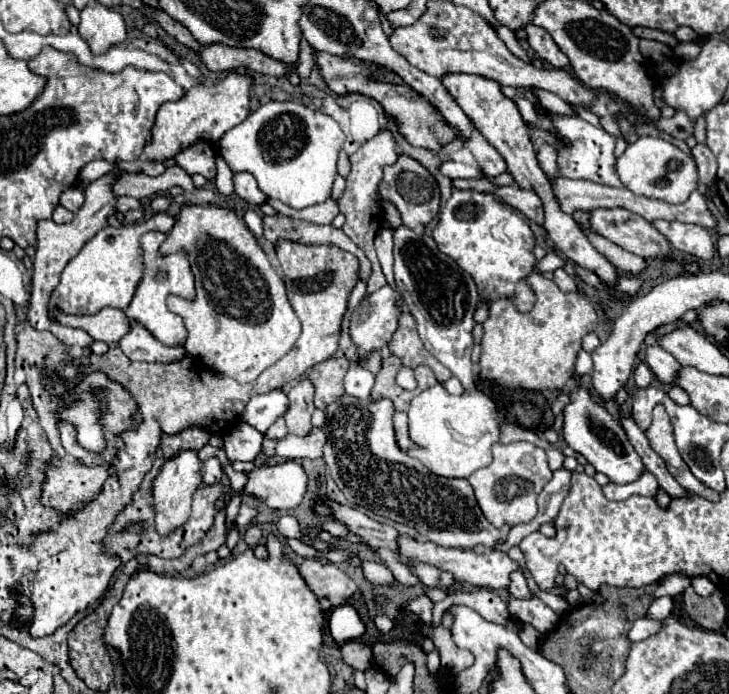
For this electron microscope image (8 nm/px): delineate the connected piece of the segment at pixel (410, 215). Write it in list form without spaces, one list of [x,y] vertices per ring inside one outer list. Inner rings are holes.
[[[399,154],[395,164],[383,168],[383,178],[381,178],[381,184],[379,184],[379,196],[383,200],[395,204],[395,208],[399,210],[399,214],[403,218],[403,224],[407,228],[425,226],[439,212],[437,182],[433,180],[433,176],[417,160],[405,156],[405,154]]]

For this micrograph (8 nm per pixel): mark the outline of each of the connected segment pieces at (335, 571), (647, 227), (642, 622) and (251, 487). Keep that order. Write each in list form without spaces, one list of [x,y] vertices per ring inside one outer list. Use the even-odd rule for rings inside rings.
[[[307,558],[299,566],[299,572],[301,572],[303,580],[307,582],[307,586],[319,598],[327,598],[331,602],[331,606],[345,604],[357,592],[355,582],[341,568],[337,568],[331,562],[323,564],[319,560]]]
[[[625,208],[593,210],[591,230],[645,260],[671,260],[671,246],[663,234],[651,222]]]
[[[639,618],[633,628],[629,630],[629,640],[631,642],[639,642],[649,638],[651,634],[655,634],[661,628],[661,620],[649,620],[649,618]]]
[[[287,460],[277,466],[247,472],[243,492],[261,500],[273,510],[291,510],[301,504],[307,490],[307,476],[299,462]]]

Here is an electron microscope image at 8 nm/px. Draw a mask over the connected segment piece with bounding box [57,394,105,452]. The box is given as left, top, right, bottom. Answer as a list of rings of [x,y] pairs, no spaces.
[[[81,394],[73,406],[67,406],[63,414],[57,414],[57,418],[77,426],[77,442],[91,452],[105,448],[101,426],[97,424],[97,404],[99,400],[93,394]]]

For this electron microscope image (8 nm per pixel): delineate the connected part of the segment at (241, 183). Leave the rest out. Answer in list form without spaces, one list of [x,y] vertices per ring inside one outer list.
[[[241,172],[241,174],[233,174],[233,182],[235,182],[235,194],[239,194],[243,200],[247,200],[253,206],[259,206],[265,202],[265,194],[259,190],[255,178],[249,172]]]

